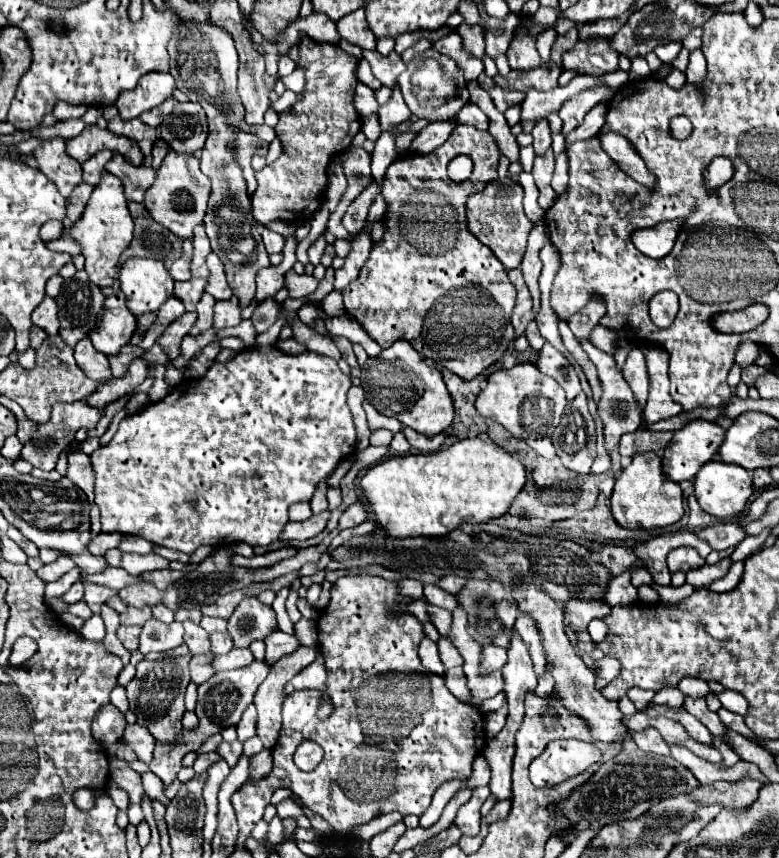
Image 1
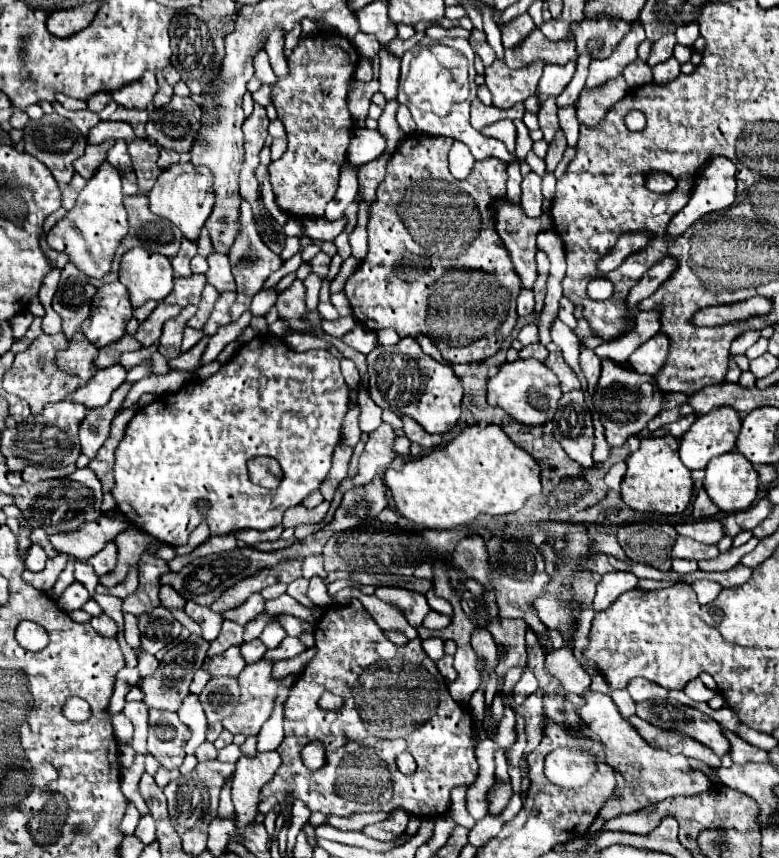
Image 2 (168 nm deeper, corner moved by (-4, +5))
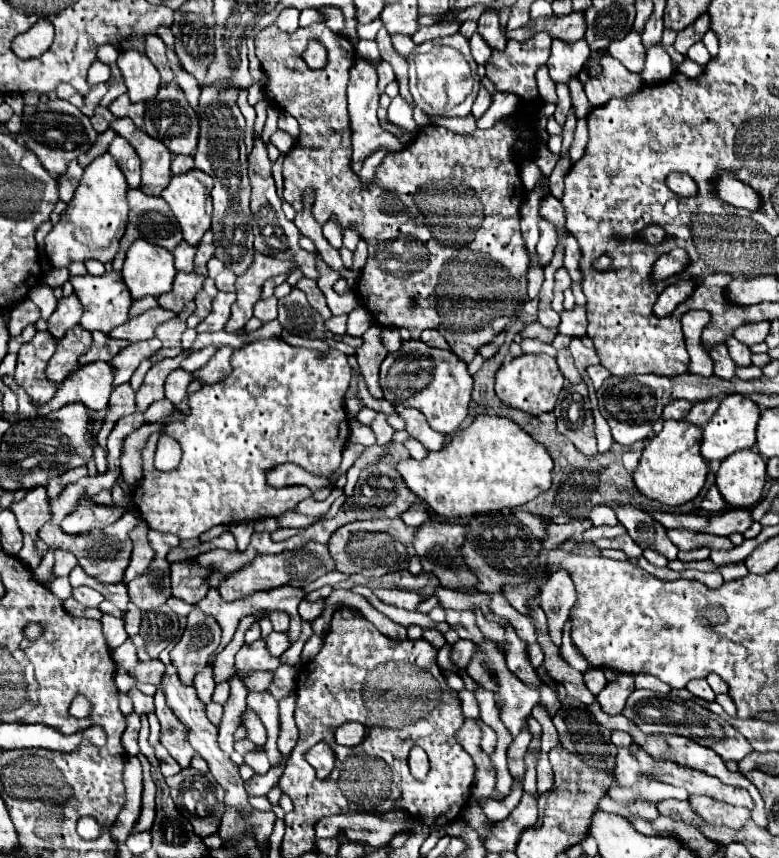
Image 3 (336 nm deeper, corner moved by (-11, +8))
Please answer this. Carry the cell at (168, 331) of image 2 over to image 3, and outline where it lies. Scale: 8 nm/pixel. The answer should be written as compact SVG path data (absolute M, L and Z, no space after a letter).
M188 303L180 315L176 315L168 323L162 323L160 327L156 327L156 337L162 341L162 349L152 357L152 363L160 363L162 359L178 357L182 353L180 335L184 333L186 319L188 319L188 315L192 315L194 307L196 307L194 303Z

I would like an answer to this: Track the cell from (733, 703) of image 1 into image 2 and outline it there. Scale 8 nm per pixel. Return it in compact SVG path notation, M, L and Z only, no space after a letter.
M699 678L691 680L691 682L685 686L685 694L687 694L689 698L693 698L693 700L699 700L699 702L709 702L709 700L715 698L715 696L723 696L719 690L707 688Z

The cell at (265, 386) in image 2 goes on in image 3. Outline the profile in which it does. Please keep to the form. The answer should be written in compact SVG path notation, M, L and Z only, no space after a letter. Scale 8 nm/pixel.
M262 339L234 351L234 371L216 385L206 385L190 395L190 415L186 421L170 423L164 433L176 439L182 447L182 461L172 471L158 471L154 467L154 451L160 433L150 435L144 457L144 479L136 485L132 501L140 517L150 529L174 533L180 539L200 537L214 525L228 525L236 521L258 521L276 517L294 509L312 491L304 485L290 485L284 489L270 487L266 473L282 463L294 463L312 475L332 477L342 459L342 449L350 435L348 415L344 411L344 395L348 391L352 369L344 353L330 349L328 353L292 347L282 339Z

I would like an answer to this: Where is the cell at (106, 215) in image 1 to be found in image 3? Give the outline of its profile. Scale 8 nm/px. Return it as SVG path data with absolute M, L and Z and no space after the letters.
M108 153L96 157L88 165L88 169L84 169L80 185L74 191L74 197L68 201L66 211L62 211L60 221L44 239L44 251L50 263L54 267L68 267L72 261L86 259L98 259L102 263L112 261L128 221L126 191L126 177L120 171L116 159L112 159L112 155Z

